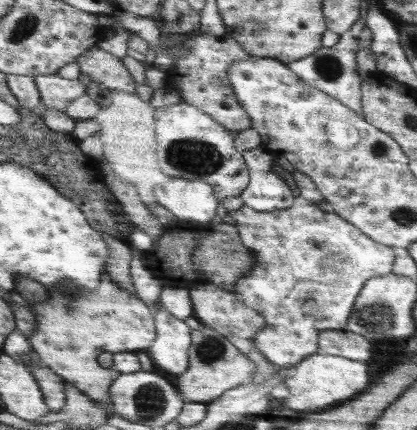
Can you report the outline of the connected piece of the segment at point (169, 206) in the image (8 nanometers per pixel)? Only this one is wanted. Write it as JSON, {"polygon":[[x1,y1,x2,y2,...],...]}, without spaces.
{"polygon":[[170,177,154,187,154,196,174,220,194,221,204,227,217,214,220,204,210,184,182,177]]}

